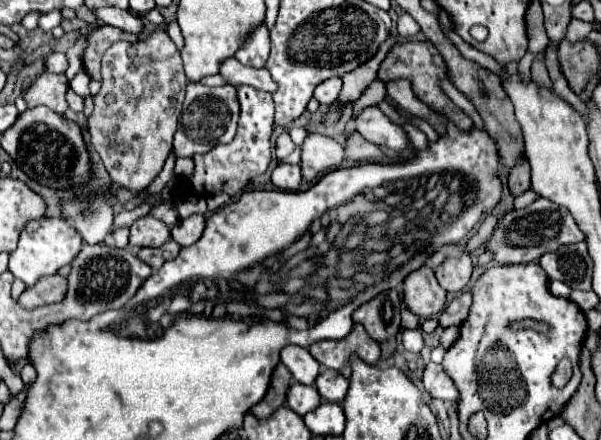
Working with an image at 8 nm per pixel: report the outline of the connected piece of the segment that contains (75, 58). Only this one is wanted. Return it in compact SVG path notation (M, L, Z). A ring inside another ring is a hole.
M80 36L80 40L78 40L70 50L66 50L69 66L65 75L69 82L73 79L78 70L82 68L82 48L84 48L84 42L86 42L86 36Z

